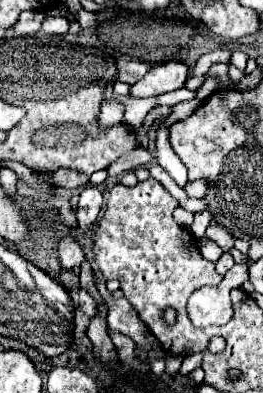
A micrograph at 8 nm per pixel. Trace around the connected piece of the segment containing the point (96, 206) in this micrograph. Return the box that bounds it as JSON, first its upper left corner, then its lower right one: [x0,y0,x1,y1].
[77,186,103,232]

